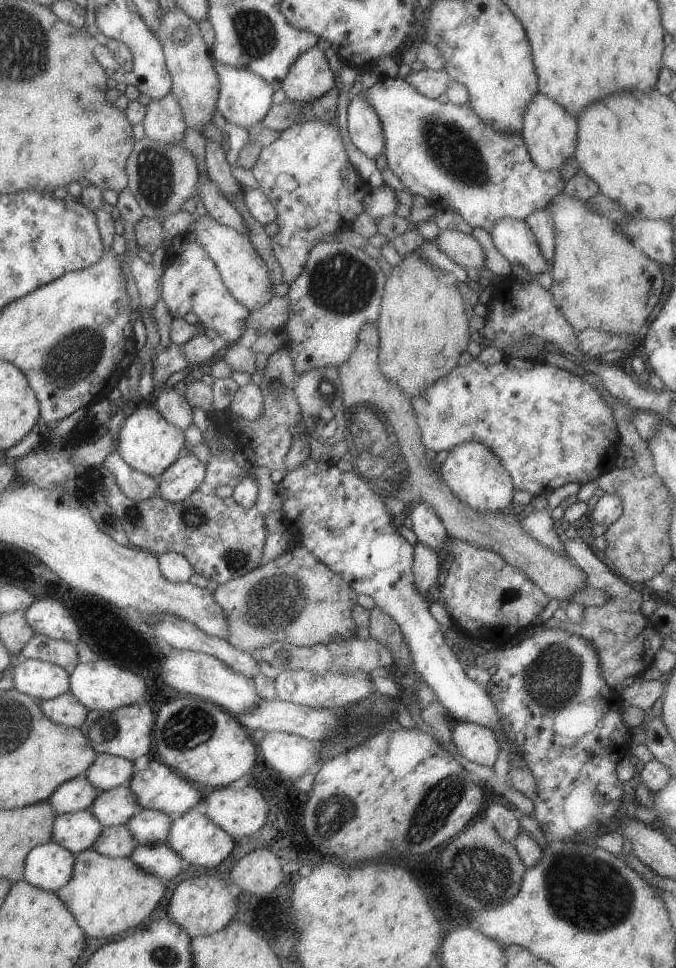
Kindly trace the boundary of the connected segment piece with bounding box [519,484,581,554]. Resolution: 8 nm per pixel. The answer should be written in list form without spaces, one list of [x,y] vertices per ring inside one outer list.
[[[567,484],[567,486],[561,486],[561,488],[553,490],[553,492],[549,492],[549,494],[547,494],[547,506],[545,506],[541,512],[523,516],[521,522],[519,522],[519,526],[527,532],[527,536],[539,540],[543,546],[551,548],[551,550],[557,552],[557,554],[565,554],[563,542],[561,542],[561,538],[559,538],[559,536],[555,534],[555,530],[553,530],[553,522],[555,522],[555,520],[551,520],[551,510],[553,510],[555,506],[559,506],[559,502],[561,502],[563,498],[567,498],[567,496],[571,496],[571,494],[577,496],[579,490],[581,490],[579,484]]]

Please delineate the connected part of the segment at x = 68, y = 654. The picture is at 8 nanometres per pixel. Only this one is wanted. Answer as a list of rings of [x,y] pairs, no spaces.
[[[35,634],[19,654],[25,656],[27,660],[51,662],[55,666],[61,666],[67,672],[71,672],[77,666],[77,652],[71,642],[51,640],[41,634]]]

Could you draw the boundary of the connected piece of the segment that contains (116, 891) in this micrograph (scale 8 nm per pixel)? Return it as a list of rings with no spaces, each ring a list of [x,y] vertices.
[[[83,850],[75,856],[73,874],[55,894],[65,902],[87,938],[113,938],[139,926],[165,894],[165,880],[147,874],[131,858],[109,858],[95,850]]]

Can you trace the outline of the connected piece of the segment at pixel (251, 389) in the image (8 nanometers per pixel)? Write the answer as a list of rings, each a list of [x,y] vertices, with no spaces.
[[[247,384],[247,386],[237,388],[237,392],[229,404],[229,410],[239,420],[259,422],[263,416],[263,406],[265,406],[265,402],[263,402],[261,388],[255,384]]]

